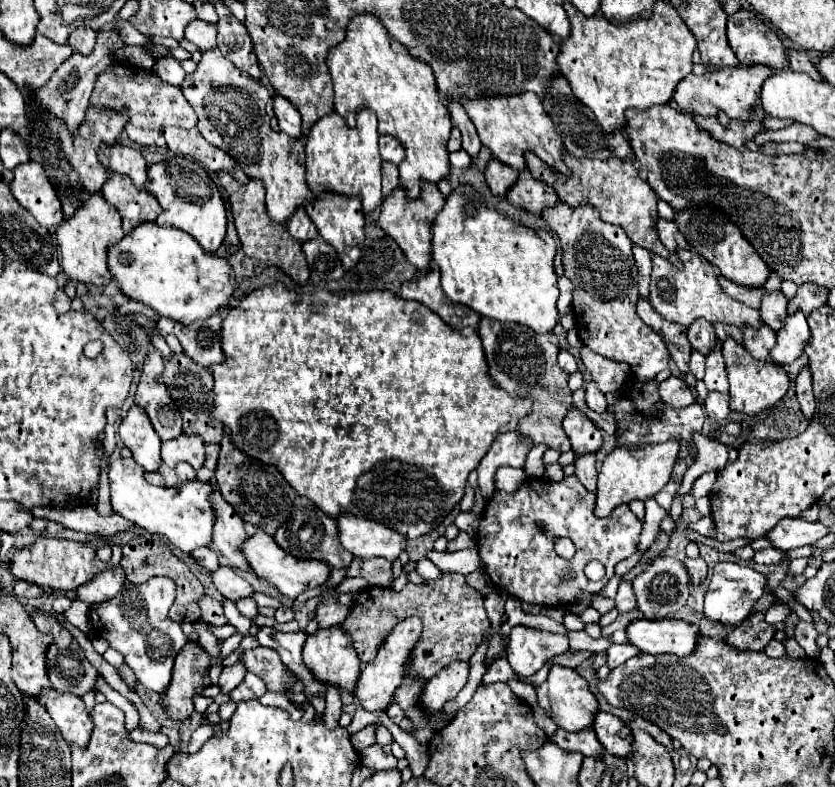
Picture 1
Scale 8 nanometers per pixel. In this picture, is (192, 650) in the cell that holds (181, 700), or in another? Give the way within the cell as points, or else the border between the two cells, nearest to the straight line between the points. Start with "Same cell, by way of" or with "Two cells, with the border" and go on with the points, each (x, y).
Same cell, by way of (187, 675)

